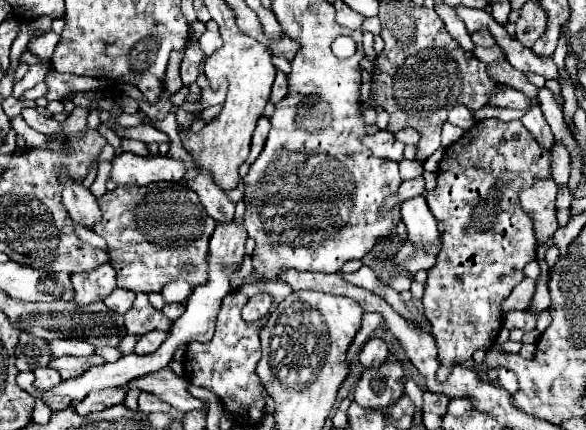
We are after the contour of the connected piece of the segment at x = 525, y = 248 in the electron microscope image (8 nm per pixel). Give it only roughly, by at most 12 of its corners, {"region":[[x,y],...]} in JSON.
{"region":[[479,121],[425,195],[445,227],[423,293],[453,365],[495,345],[535,259],[519,191],[553,149]]}

